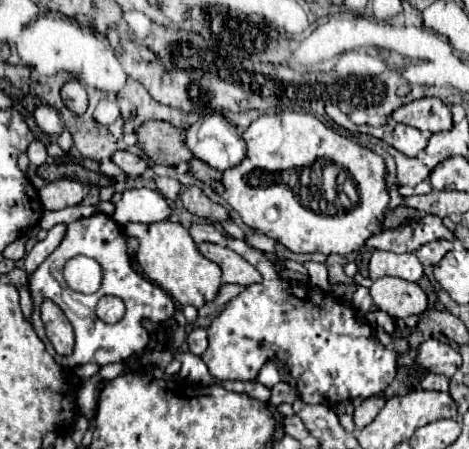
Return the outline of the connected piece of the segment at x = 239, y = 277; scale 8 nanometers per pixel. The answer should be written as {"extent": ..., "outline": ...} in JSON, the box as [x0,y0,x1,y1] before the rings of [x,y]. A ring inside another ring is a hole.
{"extent":[198,243,262,285],"outline":[[[202,243],[202,245],[198,245],[198,249],[206,259],[214,261],[222,269],[224,283],[252,285],[252,283],[262,281],[262,275],[232,249],[224,247],[224,245],[216,245],[216,243]]]}

